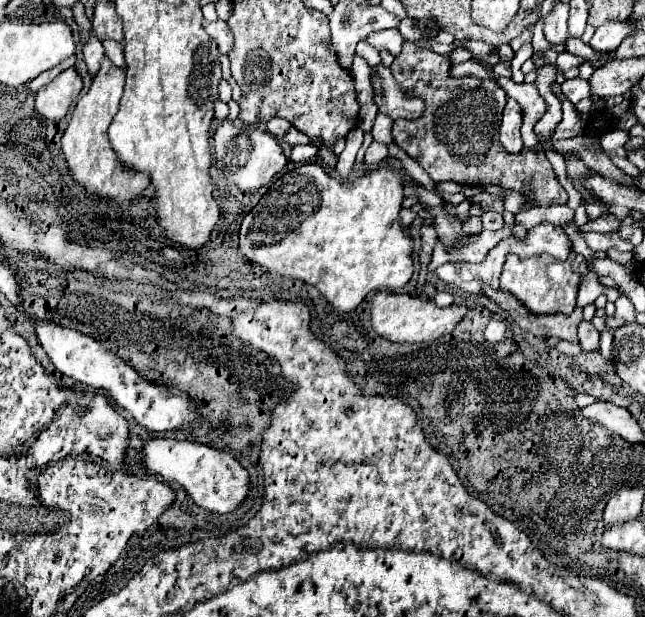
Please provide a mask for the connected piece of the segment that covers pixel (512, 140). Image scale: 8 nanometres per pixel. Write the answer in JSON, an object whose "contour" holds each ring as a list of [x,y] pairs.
{"contour":[[[508,98],[504,114],[502,114],[502,124],[500,124],[500,144],[508,152],[520,152],[522,150],[520,126],[522,126],[520,106],[518,106],[518,102],[514,98]]]}

